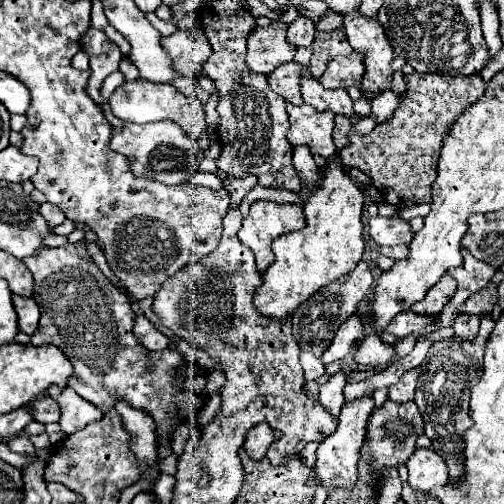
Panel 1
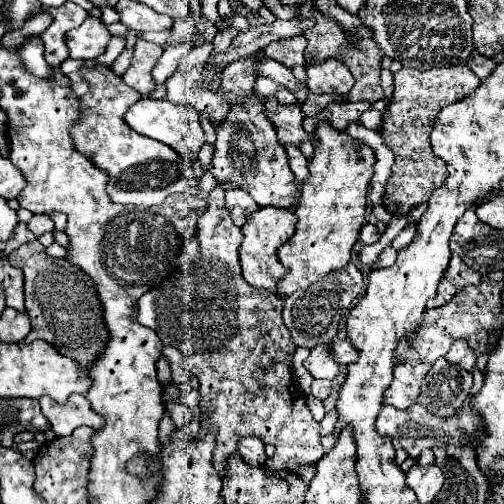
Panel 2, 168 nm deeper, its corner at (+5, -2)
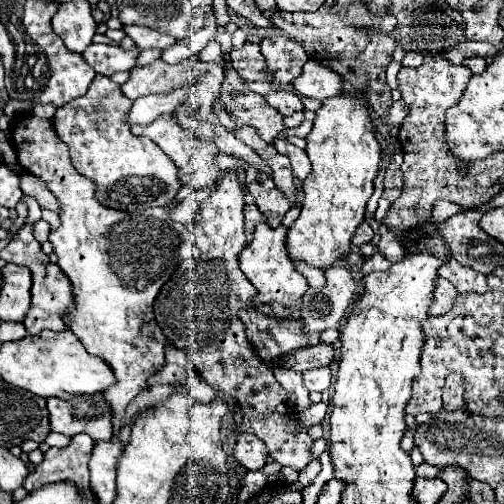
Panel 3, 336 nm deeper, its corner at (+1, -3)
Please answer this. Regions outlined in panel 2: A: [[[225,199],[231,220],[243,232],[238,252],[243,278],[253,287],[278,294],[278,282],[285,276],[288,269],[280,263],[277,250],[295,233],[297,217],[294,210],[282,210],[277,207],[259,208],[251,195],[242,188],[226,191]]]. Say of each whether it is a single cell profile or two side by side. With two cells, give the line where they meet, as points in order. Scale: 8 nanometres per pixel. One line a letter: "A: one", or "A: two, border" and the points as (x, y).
A: two, border (259, 209), (250, 213), (239, 227)

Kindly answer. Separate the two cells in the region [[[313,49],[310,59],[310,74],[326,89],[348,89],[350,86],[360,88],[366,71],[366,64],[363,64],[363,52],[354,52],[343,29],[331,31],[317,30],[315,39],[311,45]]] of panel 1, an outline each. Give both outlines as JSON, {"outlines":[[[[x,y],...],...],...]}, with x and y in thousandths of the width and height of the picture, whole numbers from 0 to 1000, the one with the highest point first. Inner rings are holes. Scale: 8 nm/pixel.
{"outlines":[[[[681,58],[629,60],[617,97],[621,97],[621,107],[615,117],[613,141],[629,159],[647,143],[653,119],[694,109],[700,101],[694,85],[687,79]]],[[[720,103],[665,113],[653,119],[647,143],[633,155],[635,167],[647,177],[690,177],[694,171],[714,175],[726,141],[720,127]]]]}

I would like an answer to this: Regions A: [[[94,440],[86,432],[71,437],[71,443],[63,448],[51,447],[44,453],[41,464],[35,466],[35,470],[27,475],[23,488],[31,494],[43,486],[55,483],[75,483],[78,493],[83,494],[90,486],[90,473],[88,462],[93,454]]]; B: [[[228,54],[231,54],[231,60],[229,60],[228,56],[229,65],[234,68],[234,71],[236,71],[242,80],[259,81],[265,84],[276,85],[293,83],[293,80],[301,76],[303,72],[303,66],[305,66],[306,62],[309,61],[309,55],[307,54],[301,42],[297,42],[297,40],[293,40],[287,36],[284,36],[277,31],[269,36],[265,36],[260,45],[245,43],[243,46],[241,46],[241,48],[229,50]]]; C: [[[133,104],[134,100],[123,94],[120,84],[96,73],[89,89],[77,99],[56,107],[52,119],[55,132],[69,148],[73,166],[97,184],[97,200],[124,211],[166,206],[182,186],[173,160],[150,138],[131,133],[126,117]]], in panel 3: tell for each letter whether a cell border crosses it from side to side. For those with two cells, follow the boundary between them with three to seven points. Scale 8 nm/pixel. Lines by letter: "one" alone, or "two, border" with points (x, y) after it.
A: one
B: two, border (260, 45), (260, 52), (265, 58), (265, 63), (274, 83)
C: one

